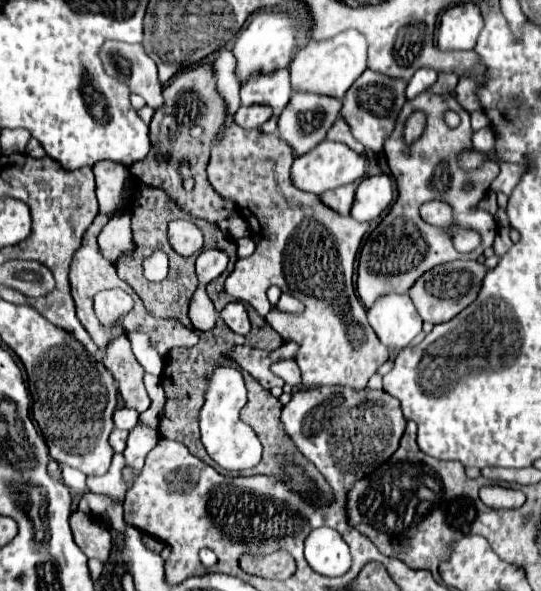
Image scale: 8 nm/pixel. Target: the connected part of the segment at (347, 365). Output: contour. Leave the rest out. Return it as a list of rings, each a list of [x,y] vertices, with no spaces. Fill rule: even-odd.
[[[231,123],[223,139],[211,151],[235,151],[243,153],[243,167],[229,171],[229,191],[227,197],[237,203],[241,215],[245,217],[251,239],[255,241],[255,253],[251,257],[238,259],[233,273],[227,277],[224,291],[233,299],[245,301],[255,307],[259,315],[267,315],[269,301],[267,289],[277,285],[283,293],[297,297],[303,305],[303,313],[295,313],[291,317],[281,319],[283,325],[283,339],[299,343],[299,351],[295,361],[303,373],[305,387],[321,387],[321,385],[349,385],[351,389],[365,389],[369,377],[389,359],[389,351],[385,345],[379,343],[377,335],[373,333],[371,325],[367,323],[367,313],[353,289],[353,263],[357,249],[361,245],[363,235],[369,231],[369,223],[353,221],[353,217],[341,217],[333,213],[327,205],[321,205],[321,199],[315,193],[305,193],[291,183],[291,163],[293,163],[293,149],[281,141],[279,135],[263,133],[261,129],[241,129],[237,123]]]

